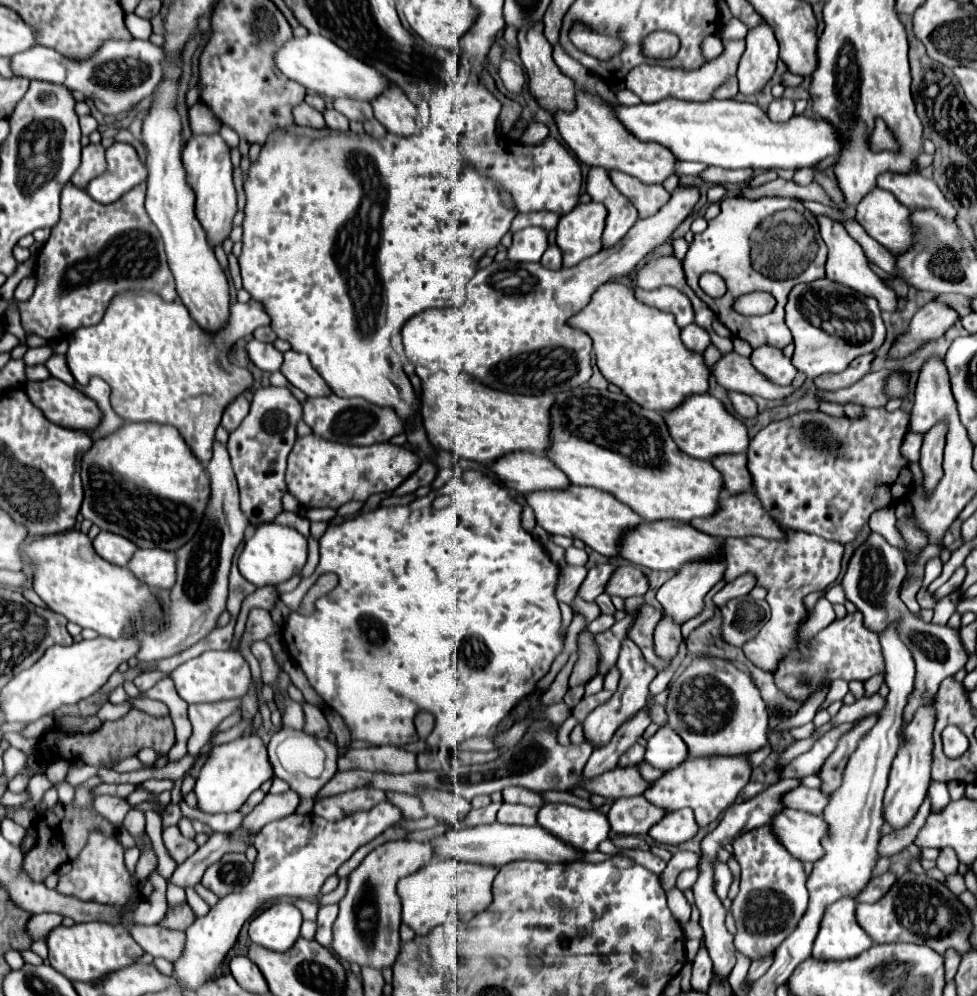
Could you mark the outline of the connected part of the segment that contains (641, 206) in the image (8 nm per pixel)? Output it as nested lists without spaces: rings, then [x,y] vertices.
[[[610,170],[608,174],[612,184],[636,206],[640,218],[648,218],[656,214],[670,198],[670,192],[662,184],[644,184],[618,170]]]

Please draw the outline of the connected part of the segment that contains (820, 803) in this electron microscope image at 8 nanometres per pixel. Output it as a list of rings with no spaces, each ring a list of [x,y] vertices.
[[[798,786],[796,790],[790,790],[784,796],[784,804],[788,808],[804,810],[804,812],[810,812],[810,814],[816,814],[816,816],[824,814],[824,808],[828,806],[828,800],[830,800],[828,794],[824,794],[820,790],[806,788],[806,786]]]

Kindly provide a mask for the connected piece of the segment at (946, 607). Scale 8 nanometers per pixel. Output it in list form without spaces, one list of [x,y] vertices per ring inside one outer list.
[[[960,589],[939,600],[934,609],[932,623],[945,625],[952,614],[956,611],[956,606],[960,601]]]

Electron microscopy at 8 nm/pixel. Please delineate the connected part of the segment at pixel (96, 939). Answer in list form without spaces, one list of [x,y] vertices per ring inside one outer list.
[[[86,922],[74,924],[70,928],[56,926],[48,934],[48,960],[54,970],[64,974],[70,980],[102,980],[104,976],[132,966],[144,950],[128,936],[128,930],[120,926],[100,924],[100,922]]]

